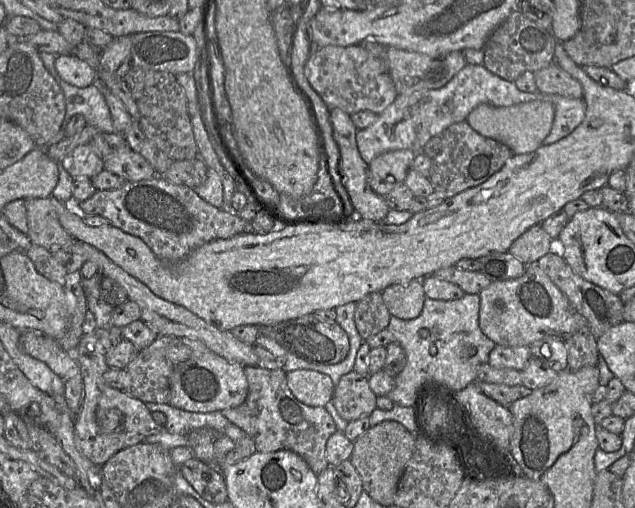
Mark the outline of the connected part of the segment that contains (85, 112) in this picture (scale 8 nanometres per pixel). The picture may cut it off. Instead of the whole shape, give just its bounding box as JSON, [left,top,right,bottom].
[39,52,116,148]

